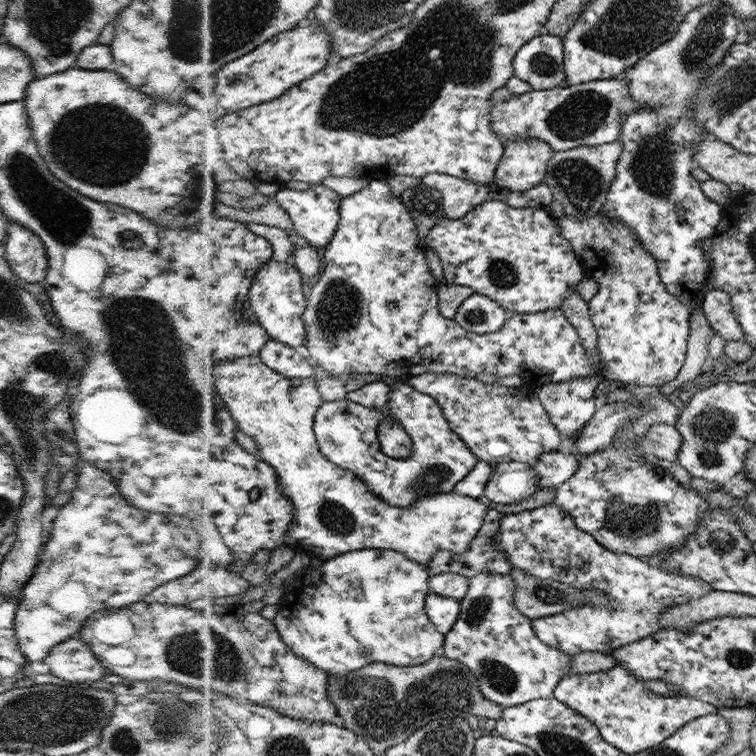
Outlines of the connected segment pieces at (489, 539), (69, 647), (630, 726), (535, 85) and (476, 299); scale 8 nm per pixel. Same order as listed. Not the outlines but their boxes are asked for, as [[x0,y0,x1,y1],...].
[[429,509,512,579],[43,636,108,684],[552,665,720,755],[514,32,567,91],[453,293,509,334]]

